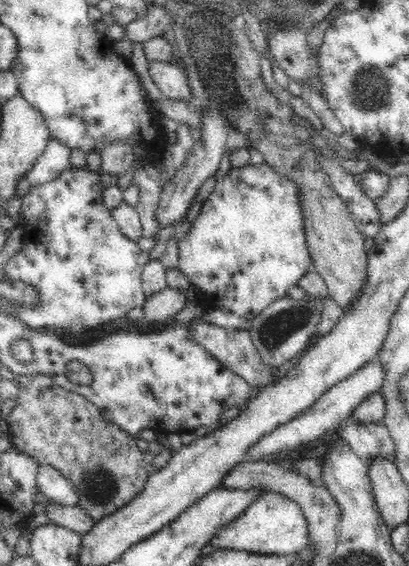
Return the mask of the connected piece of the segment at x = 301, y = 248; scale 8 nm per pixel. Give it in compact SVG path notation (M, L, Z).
M267 163L253 165L247 164L243 168L231 167L229 174L223 178L216 180L213 192L209 194L208 198L204 201L203 208L200 214L195 218L191 230L185 234L181 240L177 241L179 263L178 269L183 272L191 284L195 284L203 296L213 298L215 307L229 309L231 312L237 314L245 320L255 318L266 306L271 304L271 301L283 298L288 291L288 288L297 287L298 280L312 267L312 260L308 252L308 246L304 230L304 221L302 214L302 205L299 203L299 193L297 187L291 179L277 173L275 169Z

